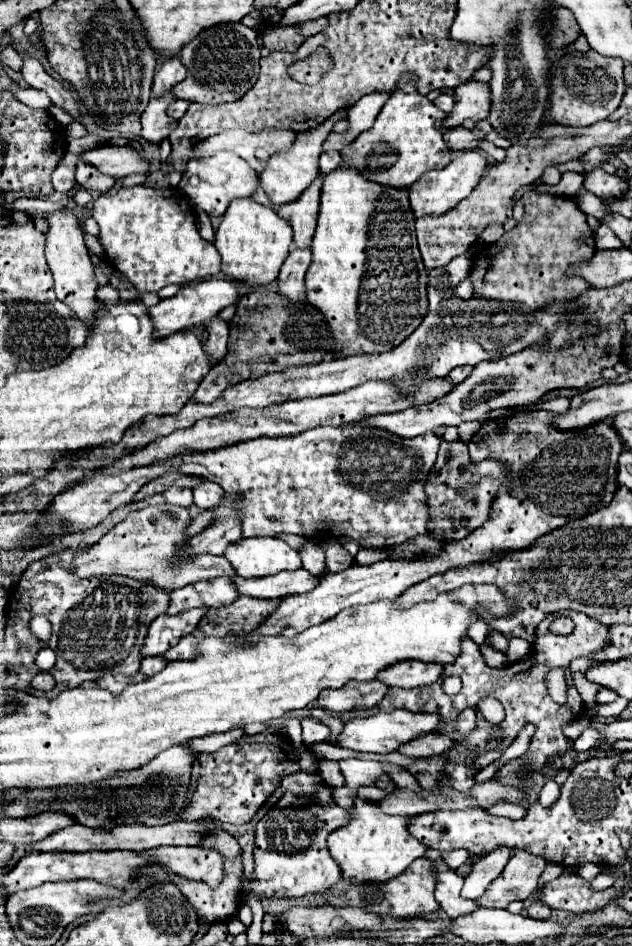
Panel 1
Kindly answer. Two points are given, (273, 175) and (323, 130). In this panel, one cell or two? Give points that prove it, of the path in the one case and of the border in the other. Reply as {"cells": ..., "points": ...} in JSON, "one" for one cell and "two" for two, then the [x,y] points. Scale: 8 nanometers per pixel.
{"cells":"one","points":[[298,155]]}

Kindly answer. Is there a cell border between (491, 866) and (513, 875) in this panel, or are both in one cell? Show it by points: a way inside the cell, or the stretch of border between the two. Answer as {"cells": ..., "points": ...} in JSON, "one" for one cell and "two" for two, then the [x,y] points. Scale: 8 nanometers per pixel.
{"cells":"two","points":[[475,901],[476,898],[479,898],[486,892],[488,886],[504,871],[506,864],[510,861],[512,852]]}

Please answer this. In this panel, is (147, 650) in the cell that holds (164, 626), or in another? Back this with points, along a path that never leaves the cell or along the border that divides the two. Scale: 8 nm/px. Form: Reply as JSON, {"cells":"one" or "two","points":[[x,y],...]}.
{"cells":"one","points":[[156,636]]}

